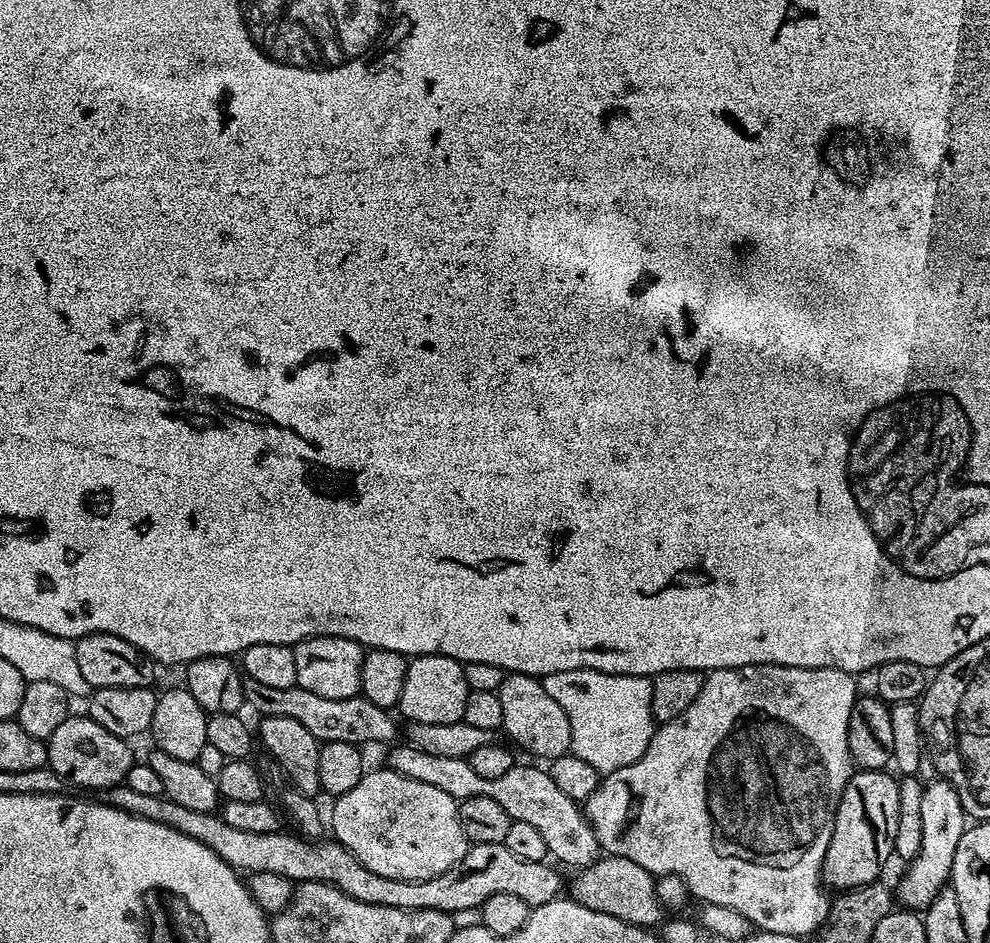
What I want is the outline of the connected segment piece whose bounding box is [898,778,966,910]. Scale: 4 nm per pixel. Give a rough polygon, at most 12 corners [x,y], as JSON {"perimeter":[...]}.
{"perimeter":[[925,783],[922,846],[898,890],[927,909],[949,883],[966,813],[954,786]]}

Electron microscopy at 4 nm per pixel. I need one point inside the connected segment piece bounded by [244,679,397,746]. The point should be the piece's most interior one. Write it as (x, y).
(356, 720)

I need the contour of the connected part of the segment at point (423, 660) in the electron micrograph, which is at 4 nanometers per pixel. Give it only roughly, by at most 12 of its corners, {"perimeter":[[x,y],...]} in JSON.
{"perimeter":[[408,661],[398,712],[412,724],[458,722],[464,664]]}

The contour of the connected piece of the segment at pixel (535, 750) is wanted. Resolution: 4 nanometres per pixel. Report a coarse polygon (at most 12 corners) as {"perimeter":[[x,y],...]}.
{"perimeter":[[505,675],[503,735],[540,762],[572,751],[570,718],[537,677]]}

